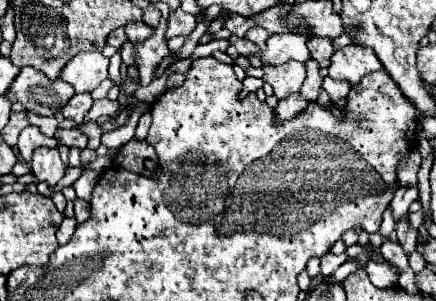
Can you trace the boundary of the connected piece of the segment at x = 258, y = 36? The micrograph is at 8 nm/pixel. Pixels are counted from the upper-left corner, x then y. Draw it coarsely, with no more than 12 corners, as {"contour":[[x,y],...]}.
{"contour":[[261,27],[247,31],[245,39],[259,49],[265,47],[269,33]]}

